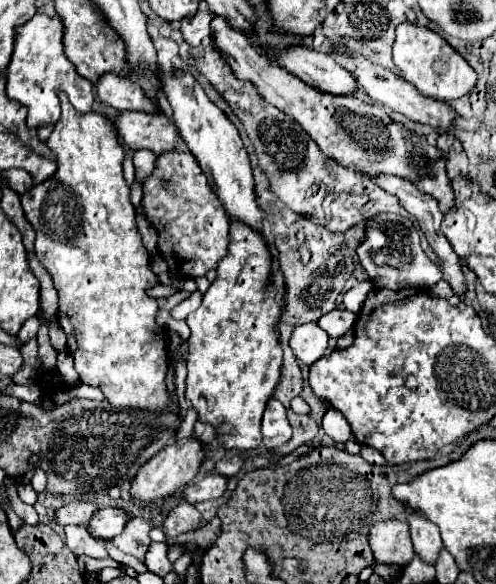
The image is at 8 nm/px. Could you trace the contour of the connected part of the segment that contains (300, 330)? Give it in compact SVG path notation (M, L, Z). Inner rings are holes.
M306 323L294 329L290 337L290 347L304 365L312 365L320 357L324 357L328 349L328 333L316 323Z

